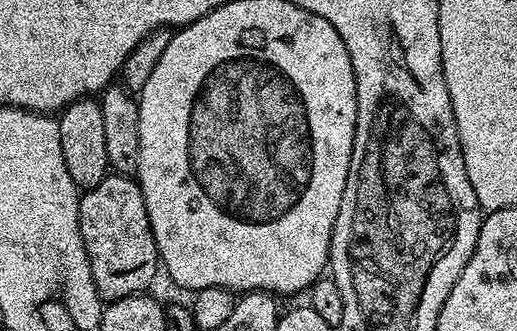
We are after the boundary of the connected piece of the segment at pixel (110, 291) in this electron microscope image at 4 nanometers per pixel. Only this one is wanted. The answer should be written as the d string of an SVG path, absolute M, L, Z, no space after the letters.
M106 174L95 188L84 191L80 195L79 232L83 236L83 248L87 248L87 260L91 264L91 276L95 280L95 288L106 303L126 298L132 294L148 291L157 270L159 274L159 259L157 245L149 227L147 204L143 200L141 185L136 177L128 174Z

